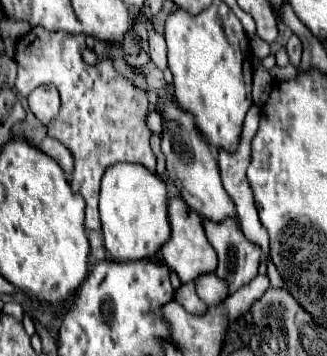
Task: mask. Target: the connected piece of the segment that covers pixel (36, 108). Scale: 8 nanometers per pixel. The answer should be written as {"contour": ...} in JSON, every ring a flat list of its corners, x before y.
{"contour":[[39,85,35,91,29,93,27,97,29,109,31,113,41,121,41,123,49,123,51,119,57,117,59,107,61,107,61,99,59,99,59,91,53,85]]}

